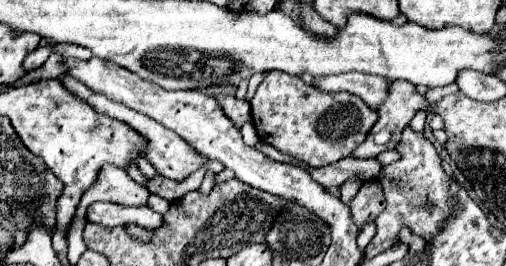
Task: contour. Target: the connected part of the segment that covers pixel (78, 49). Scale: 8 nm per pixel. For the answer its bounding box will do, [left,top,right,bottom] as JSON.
[54,44,92,61]

